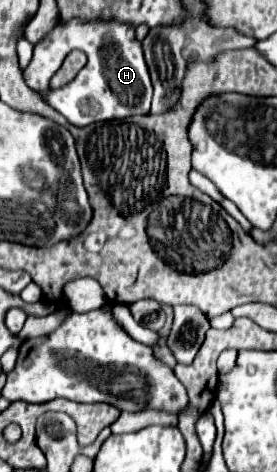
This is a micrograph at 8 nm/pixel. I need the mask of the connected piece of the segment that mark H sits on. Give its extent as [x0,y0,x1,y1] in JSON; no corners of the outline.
[23,18,153,126]

